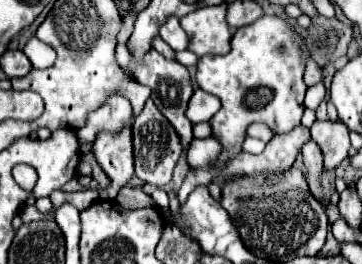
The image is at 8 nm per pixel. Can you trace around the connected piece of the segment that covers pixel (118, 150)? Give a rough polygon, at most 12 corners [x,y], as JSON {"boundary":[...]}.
{"boundary":[[131,126],[101,130],[93,154],[111,178],[101,200],[115,200],[133,176]]}

